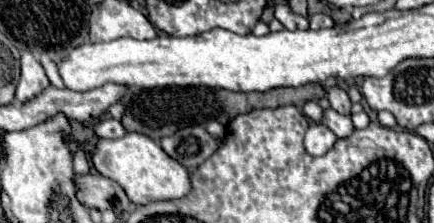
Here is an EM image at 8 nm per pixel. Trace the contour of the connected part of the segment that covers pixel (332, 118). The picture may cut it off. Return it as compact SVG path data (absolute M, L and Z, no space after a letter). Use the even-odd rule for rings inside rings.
M327 109L323 113L323 125L327 125L339 139L345 139L355 131L351 119L347 115L341 115L341 113L333 111L333 109Z

